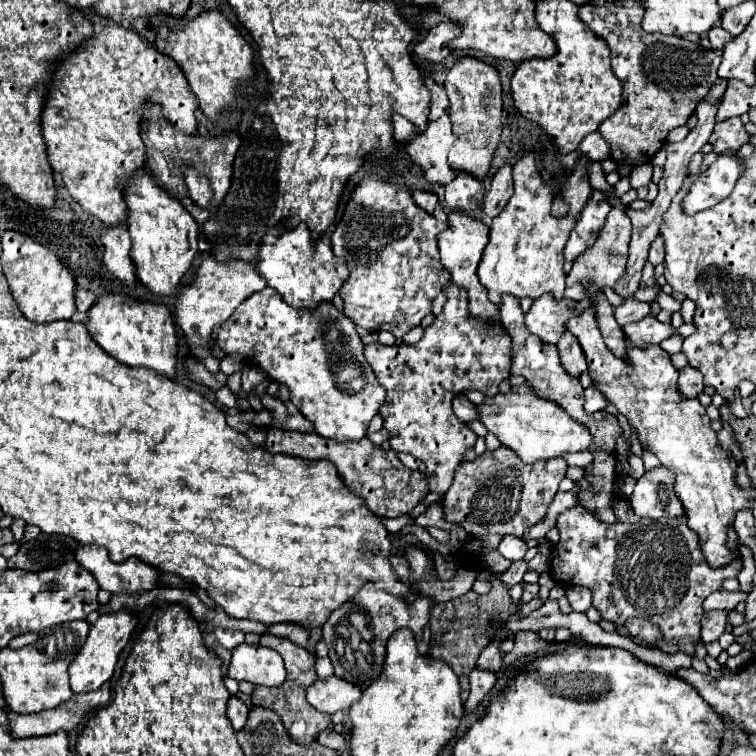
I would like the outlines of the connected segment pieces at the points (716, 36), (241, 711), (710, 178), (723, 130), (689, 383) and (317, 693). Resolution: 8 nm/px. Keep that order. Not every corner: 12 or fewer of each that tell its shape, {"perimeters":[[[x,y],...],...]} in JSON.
{"perimeters":[[[712,27],[708,39],[712,49],[722,51],[732,35],[722,27]],[[238,697],[228,701],[228,719],[240,731],[248,719],[248,707]],[[737,154],[720,156],[683,199],[696,215],[728,197],[742,165]],[[740,117],[716,123],[714,153],[740,151],[750,143]],[[680,369],[680,395],[698,397],[704,389],[700,371]],[[336,675],[314,681],[308,703],[328,715],[350,709],[362,691]]]}

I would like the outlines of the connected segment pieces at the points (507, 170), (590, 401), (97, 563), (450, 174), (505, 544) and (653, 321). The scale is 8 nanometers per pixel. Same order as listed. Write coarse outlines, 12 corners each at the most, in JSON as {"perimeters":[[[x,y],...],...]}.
{"perimeters":[[[500,167],[484,205],[486,221],[494,219],[512,197],[512,167]],[[592,385],[584,389],[584,409],[608,407],[606,397]],[[80,545],[76,561],[110,593],[156,587],[156,569],[132,557],[114,563],[106,547]],[[394,115],[394,135],[420,165],[424,179],[446,185],[456,177],[447,162],[454,141],[448,115],[416,133]],[[512,535],[498,545],[510,561],[524,559],[526,543]],[[656,317],[624,325],[634,347],[646,349],[674,335]]]}

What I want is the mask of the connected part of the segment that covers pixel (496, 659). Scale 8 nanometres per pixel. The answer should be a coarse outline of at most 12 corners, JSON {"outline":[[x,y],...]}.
{"outline":[[490,641],[478,657],[476,667],[500,671],[502,641]]}

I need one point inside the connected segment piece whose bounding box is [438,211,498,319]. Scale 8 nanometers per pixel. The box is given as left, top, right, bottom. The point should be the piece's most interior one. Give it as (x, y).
(460, 247)

